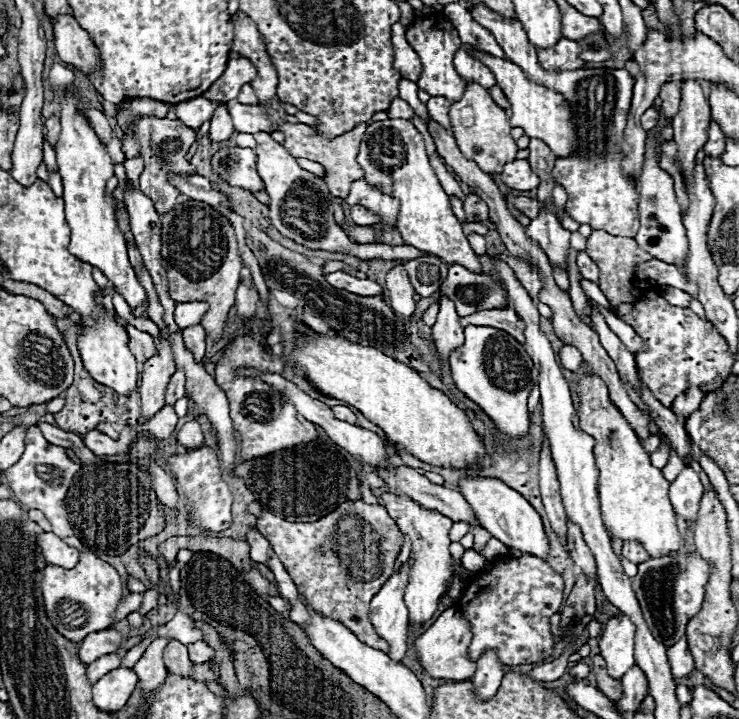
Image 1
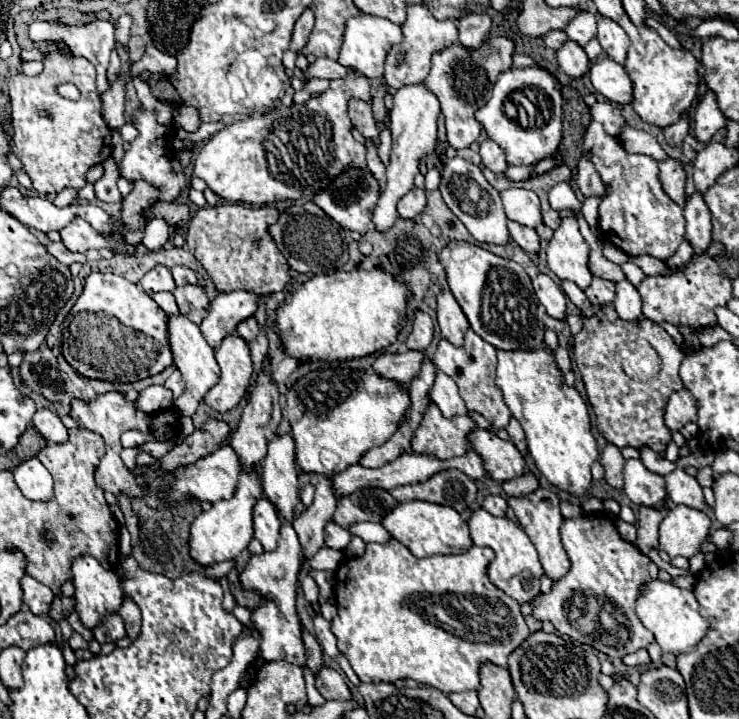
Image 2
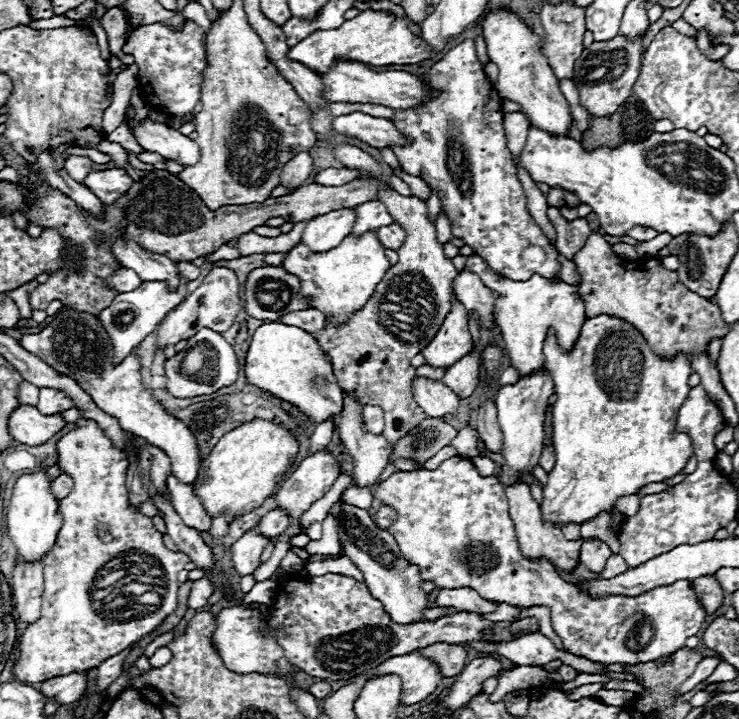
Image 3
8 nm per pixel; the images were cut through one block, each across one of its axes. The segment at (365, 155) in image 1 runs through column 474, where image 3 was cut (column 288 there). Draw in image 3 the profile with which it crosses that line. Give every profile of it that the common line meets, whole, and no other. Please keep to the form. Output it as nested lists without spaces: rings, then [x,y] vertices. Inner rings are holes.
[[[368,232],[362,238],[356,238],[352,234],[346,236],[338,250],[332,252],[310,254],[308,248],[298,244],[286,254],[282,266],[286,272],[292,272],[302,280],[300,294],[310,296],[310,308],[322,310],[326,320],[334,318],[338,324],[344,324],[356,310],[366,306],[378,282],[382,282],[384,274],[388,272],[390,260],[386,258],[384,246],[378,242],[376,234]]]

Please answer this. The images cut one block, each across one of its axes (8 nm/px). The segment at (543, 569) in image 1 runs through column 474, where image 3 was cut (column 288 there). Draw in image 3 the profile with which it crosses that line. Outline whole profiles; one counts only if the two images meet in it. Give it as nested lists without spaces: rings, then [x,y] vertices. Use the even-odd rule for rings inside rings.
[[[340,574],[288,580],[278,592],[268,624],[274,630],[278,644],[284,648],[288,662],[296,664],[302,672],[324,680],[350,680],[380,666],[392,656],[422,650],[436,642],[462,644],[470,640],[514,640],[506,632],[508,622],[490,622],[466,612],[434,622],[396,624],[384,610],[382,602],[370,594],[364,582]],[[488,626],[496,626],[496,636],[480,636],[480,632]],[[356,630],[358,638],[336,638]]]

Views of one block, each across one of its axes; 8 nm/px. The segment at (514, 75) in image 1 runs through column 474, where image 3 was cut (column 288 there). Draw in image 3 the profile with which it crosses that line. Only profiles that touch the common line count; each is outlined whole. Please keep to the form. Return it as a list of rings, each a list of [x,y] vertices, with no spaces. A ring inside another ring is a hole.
[[[364,10],[356,18],[346,20],[338,30],[316,30],[300,44],[290,48],[288,58],[304,64],[316,74],[328,72],[334,60],[362,62],[368,66],[386,66],[386,64],[416,64],[426,60],[430,46],[414,36],[408,28],[408,22],[398,16],[386,16],[384,12]]]

